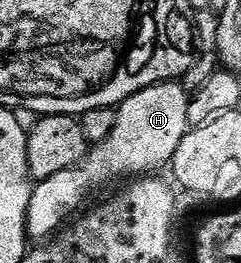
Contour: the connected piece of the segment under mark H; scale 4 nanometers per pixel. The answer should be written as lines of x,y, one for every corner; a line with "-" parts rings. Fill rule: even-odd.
172,81
138,91
120,103
115,113
113,133
109,133
105,141
94,144
79,166
53,173
53,177
40,179
34,184
27,214
28,236
32,240
39,239
35,241
49,240
80,210
78,207
94,191
109,186
114,179
127,181
132,177
147,177
158,172
155,171
158,167
166,168
189,130
188,98
189,92
183,88
182,82

